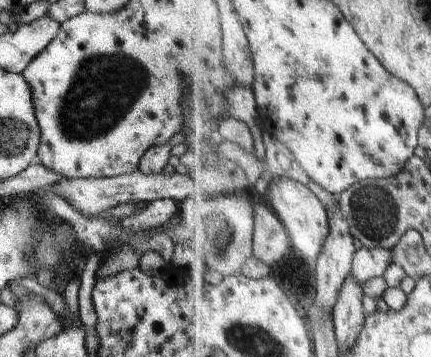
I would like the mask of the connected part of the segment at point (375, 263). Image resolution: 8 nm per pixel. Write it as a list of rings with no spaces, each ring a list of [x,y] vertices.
[[[364,246],[357,249],[353,261],[353,275],[361,282],[361,285],[370,278],[384,276],[388,266],[396,260],[396,249],[397,247],[389,249]]]

